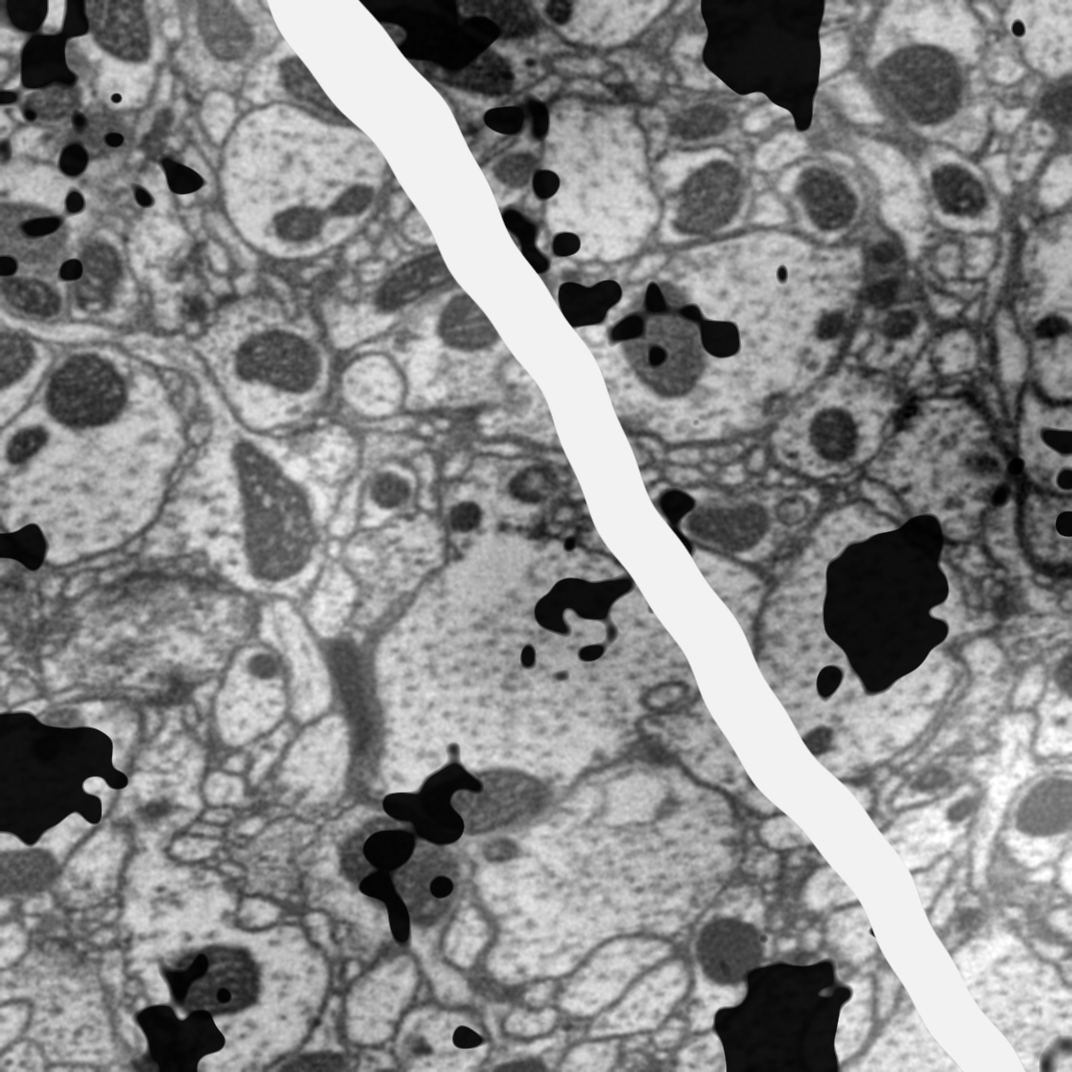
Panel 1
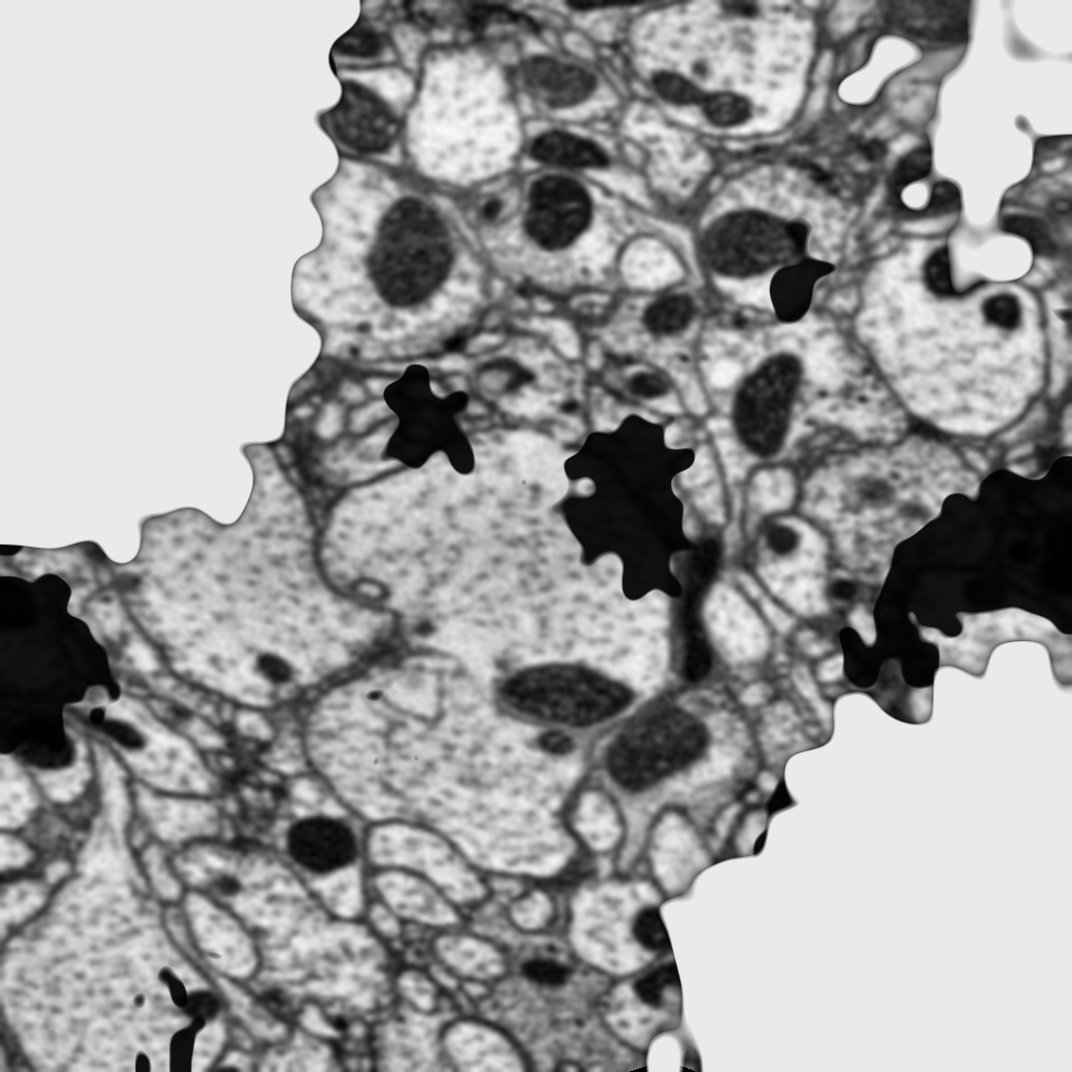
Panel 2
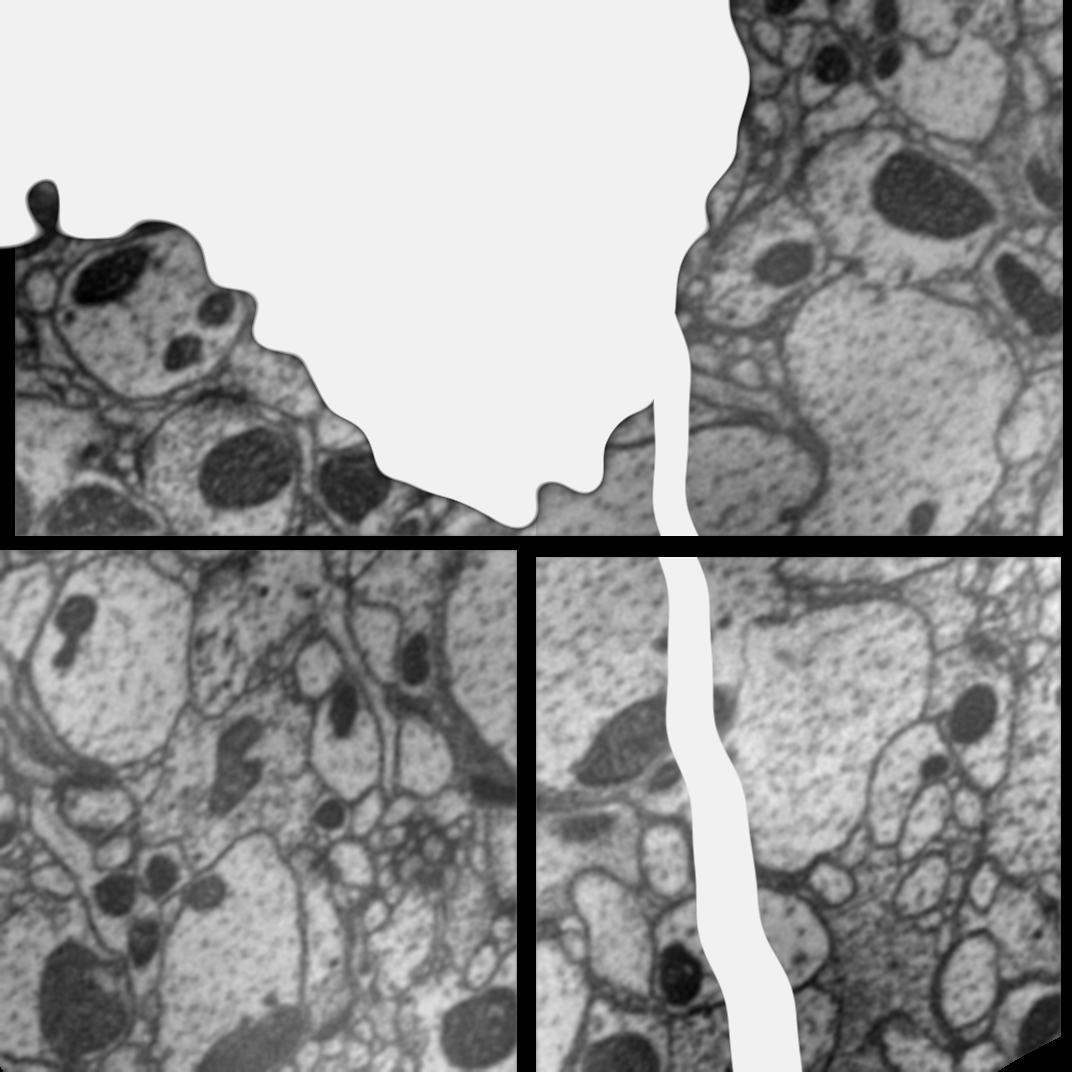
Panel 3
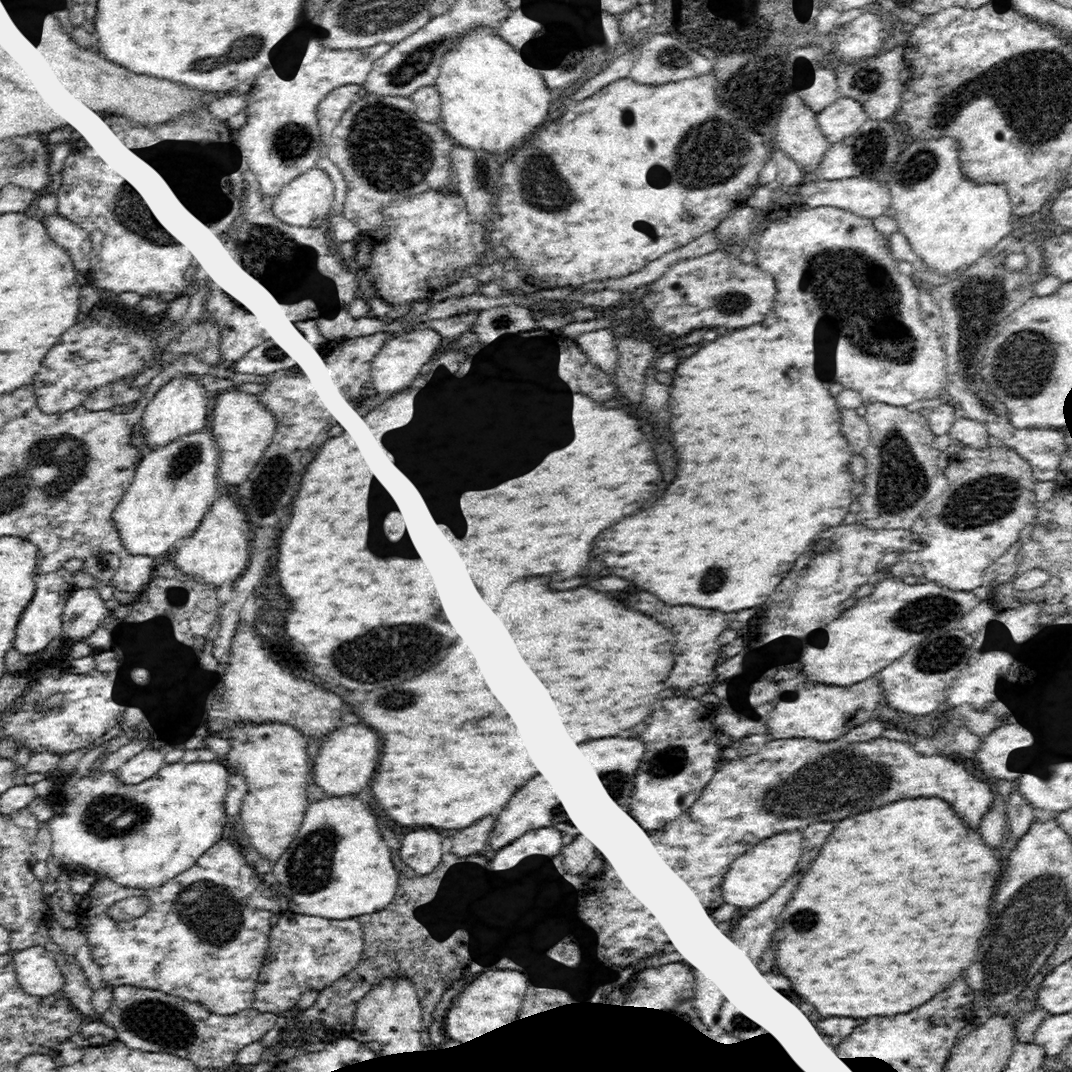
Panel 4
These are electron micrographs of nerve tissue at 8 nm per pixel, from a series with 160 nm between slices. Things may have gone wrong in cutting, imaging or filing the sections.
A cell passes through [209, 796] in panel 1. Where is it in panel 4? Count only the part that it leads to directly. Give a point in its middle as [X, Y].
[85, 610]

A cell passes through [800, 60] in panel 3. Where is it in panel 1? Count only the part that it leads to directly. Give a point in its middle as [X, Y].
[980, 252]

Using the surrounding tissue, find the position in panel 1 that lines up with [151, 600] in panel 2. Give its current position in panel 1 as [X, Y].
[941, 668]

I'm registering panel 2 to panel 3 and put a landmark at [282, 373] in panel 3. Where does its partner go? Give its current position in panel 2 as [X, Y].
[668, 184]

